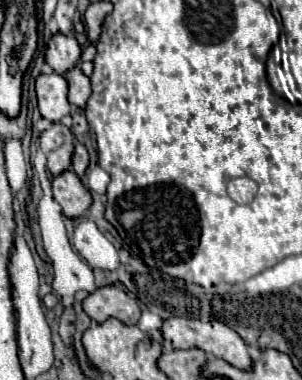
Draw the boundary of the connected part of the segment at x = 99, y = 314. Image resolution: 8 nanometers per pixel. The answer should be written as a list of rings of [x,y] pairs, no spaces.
[[[103,286],[89,294],[83,302],[83,310],[95,322],[105,322],[107,318],[117,318],[123,324],[137,324],[141,316],[139,304],[129,298],[121,288]]]

